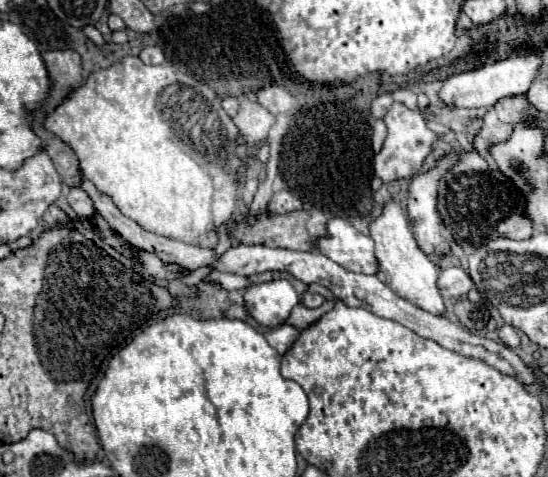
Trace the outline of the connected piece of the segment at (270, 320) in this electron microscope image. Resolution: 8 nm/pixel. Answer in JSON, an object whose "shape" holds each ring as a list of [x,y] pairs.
{"shape":[[[285,278],[251,284],[245,288],[243,298],[247,312],[265,328],[281,326],[299,302],[295,288]]]}

